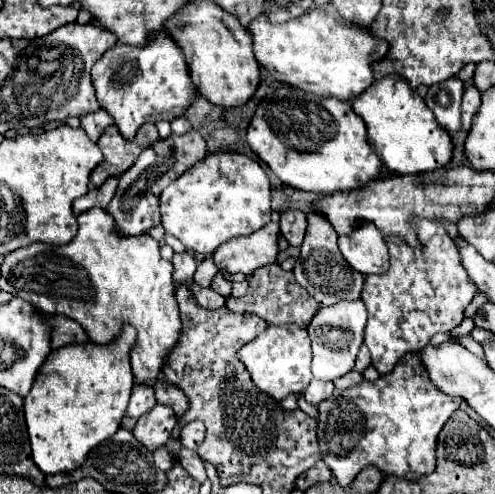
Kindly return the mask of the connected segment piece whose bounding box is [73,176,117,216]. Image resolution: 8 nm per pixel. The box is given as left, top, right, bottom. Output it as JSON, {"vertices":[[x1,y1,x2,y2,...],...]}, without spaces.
{"vertices":[[111,176,109,180,105,180,105,184,101,184,99,188,91,188,85,196,77,198,73,202,73,212,75,216,79,216,81,212,87,212,91,208,107,208,109,200,115,196,115,190,117,190,117,178]]}

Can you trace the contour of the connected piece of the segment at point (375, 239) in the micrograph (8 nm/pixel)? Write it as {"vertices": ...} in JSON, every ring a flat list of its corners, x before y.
{"vertices":[[363,224,353,236,339,238,339,250,343,258,363,276,385,274,389,268,387,244,381,232,373,224]]}

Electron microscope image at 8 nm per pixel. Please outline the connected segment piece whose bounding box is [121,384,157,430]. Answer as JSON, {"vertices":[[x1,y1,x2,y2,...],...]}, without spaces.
{"vertices":[[135,384,133,388,133,394,131,394,131,402,129,402,129,408,127,408,127,416,123,418,123,428,125,430,133,430,135,422,145,414,149,412,153,406,157,404,155,400,155,392,151,386,141,386,141,384]]}

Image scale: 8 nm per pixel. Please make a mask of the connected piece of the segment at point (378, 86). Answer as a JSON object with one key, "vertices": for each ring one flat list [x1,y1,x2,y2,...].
{"vertices":[[383,76,375,80,359,98,351,102,353,110,365,120,369,144,375,148,387,170,397,174,423,174,451,164,453,142,427,108,423,98,415,94,401,76]]}

